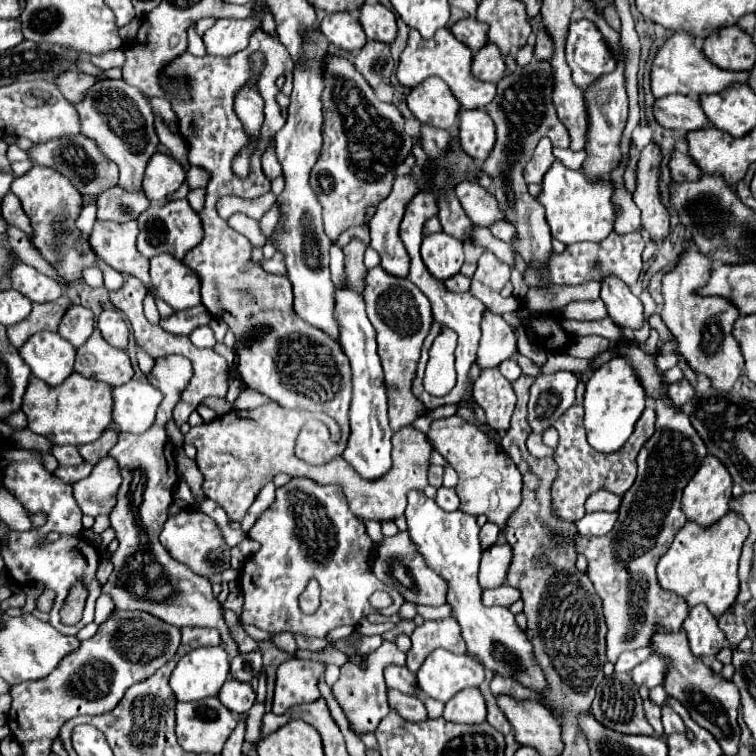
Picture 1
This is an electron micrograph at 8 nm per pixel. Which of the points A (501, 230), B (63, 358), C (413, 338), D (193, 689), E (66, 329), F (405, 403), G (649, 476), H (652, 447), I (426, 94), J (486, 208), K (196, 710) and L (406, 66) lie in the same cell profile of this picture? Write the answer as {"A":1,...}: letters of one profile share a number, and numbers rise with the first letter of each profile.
{"A":1,"B":2,"C":3,"D":4,"E":5,"F":3,"G":6,"H":6,"I":7,"J":8,"K":9,"L":10}

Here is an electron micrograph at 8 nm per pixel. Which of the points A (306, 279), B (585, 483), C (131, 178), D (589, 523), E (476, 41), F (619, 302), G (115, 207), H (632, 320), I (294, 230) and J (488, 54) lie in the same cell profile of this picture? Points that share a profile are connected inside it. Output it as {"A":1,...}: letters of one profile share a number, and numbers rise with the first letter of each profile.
{"A":1,"B":2,"C":3,"D":4,"E":5,"F":6,"G":7,"H":6,"I":1,"J":8}

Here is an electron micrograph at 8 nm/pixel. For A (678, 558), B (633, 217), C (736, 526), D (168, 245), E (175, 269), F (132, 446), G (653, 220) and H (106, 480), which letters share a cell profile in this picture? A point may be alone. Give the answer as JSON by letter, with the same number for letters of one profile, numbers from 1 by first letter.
{"A":1,"B":2,"C":1,"D":3,"E":4,"F":5,"G":6,"H":7}

